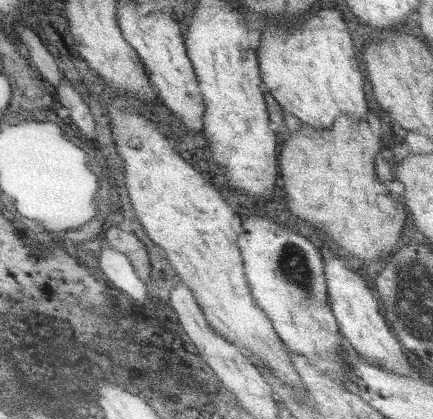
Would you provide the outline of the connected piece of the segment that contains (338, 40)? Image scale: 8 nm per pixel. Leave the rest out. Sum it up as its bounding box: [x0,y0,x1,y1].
[257,9,367,129]

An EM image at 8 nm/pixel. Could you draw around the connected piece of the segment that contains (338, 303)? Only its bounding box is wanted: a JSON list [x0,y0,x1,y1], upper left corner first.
[322,258,417,377]

